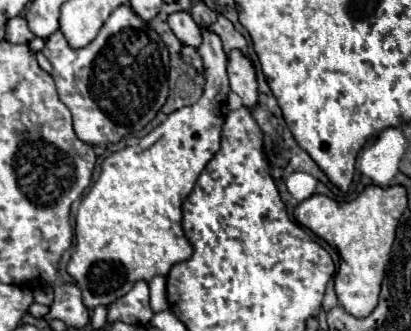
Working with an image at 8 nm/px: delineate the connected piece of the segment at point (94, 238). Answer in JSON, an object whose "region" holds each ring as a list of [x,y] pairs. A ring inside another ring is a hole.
{"region":[[[208,30],[204,32],[202,48],[198,54],[204,62],[206,84],[200,100],[192,106],[180,108],[172,112],[158,128],[154,128],[148,136],[144,136],[136,146],[126,146],[102,162],[102,172],[98,180],[92,184],[88,194],[82,198],[76,214],[76,250],[68,262],[68,274],[76,280],[82,290],[84,304],[88,308],[96,308],[100,304],[112,304],[124,294],[128,294],[134,282],[144,280],[150,282],[152,276],[168,276],[174,264],[188,260],[194,252],[190,240],[182,230],[182,204],[190,196],[196,186],[196,180],[210,158],[220,148],[220,126],[224,124],[228,106],[226,96],[230,92],[228,74],[226,74],[226,56],[222,50],[222,42]]]}

